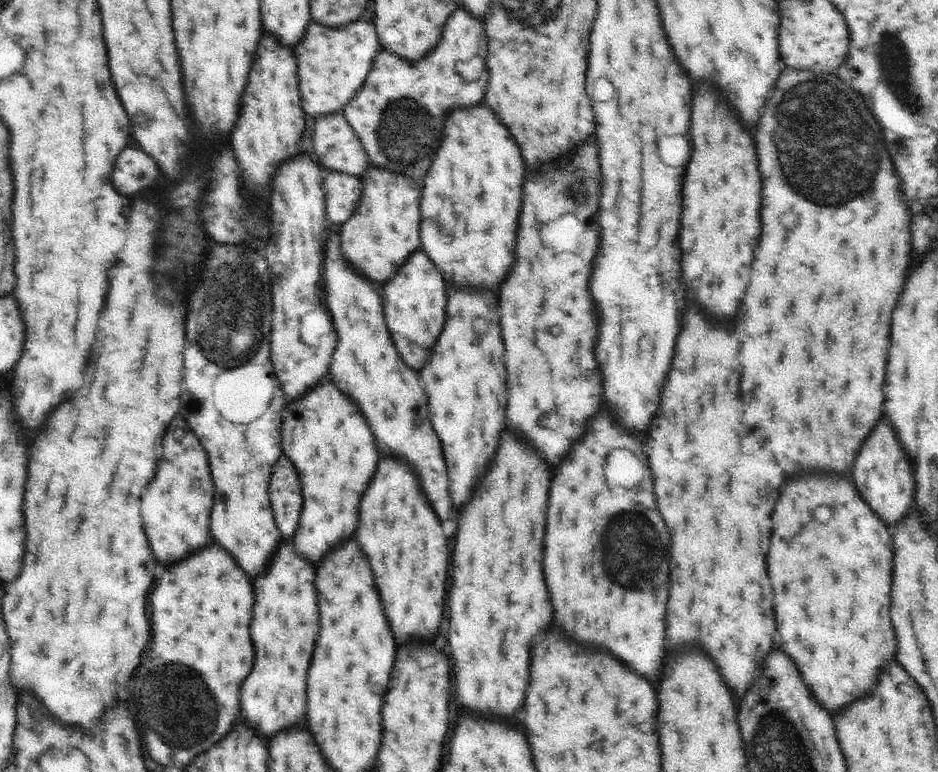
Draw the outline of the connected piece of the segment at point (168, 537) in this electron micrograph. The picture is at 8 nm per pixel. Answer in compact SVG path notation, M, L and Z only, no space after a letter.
M174 418L164 438L164 456L152 484L142 494L142 520L156 558L162 564L184 560L190 552L210 540L210 512L214 506L214 482L210 476L208 454L184 418Z

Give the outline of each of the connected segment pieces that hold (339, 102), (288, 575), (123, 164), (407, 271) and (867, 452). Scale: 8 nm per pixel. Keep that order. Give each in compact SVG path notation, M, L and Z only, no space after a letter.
M312 19L308 24L308 38L295 46L305 114L319 118L342 112L367 79L375 56L382 49L380 41L373 22L358 19L345 27L330 28Z
M282 542L280 548L274 552L276 558L264 574L254 578L254 618L250 624L250 636L256 650L256 662L242 686L242 714L246 716L246 724L256 728L262 736L274 736L276 732L296 726L306 716L306 672L312 660L314 644L318 638L318 600L314 588L314 566L302 558L292 544Z
M128 146L116 158L110 180L118 194L130 198L130 196L136 196L138 192L142 192L144 188L154 186L158 176L160 176L160 170L158 170L156 162L142 150Z
M416 250L392 276L392 280L382 286L382 302L390 334L400 356L410 368L422 370L428 362L430 346L436 342L446 320L446 282L442 272L434 266L424 250Z
M888 418L880 420L880 424L874 426L874 430L868 434L864 444L860 446L860 452L854 460L854 480L860 488L860 494L870 504L870 508L888 524L896 524L900 518L908 514L910 508L916 506L914 502L914 490L916 482L912 476L912 466L908 460L908 454L900 440L896 438L896 432L892 428L892 422Z

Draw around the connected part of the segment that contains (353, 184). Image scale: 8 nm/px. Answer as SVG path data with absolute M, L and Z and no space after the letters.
M338 171L328 172L324 180L324 190L326 190L326 214L330 222L344 224L352 216L360 200L362 187L360 177Z

